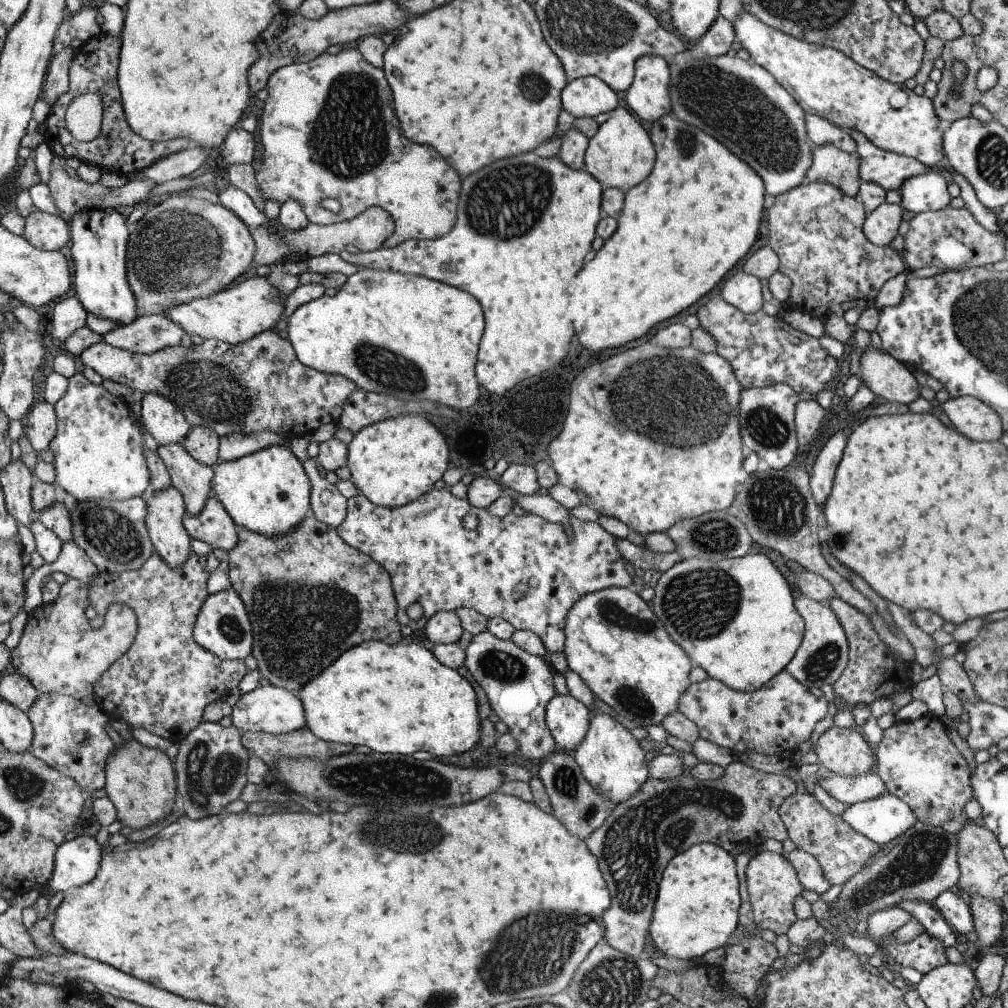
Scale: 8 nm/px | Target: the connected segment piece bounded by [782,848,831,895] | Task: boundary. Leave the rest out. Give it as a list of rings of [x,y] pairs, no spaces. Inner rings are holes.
[[[798,848],[782,855],[795,868],[804,889],[820,895],[830,888],[831,884],[826,880],[819,862],[812,855]]]

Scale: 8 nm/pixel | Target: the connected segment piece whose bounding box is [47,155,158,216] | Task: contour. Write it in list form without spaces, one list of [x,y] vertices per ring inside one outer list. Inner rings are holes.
[[[54,156],[51,167],[51,177],[47,182],[54,204],[58,210],[68,216],[72,216],[79,210],[88,210],[88,208],[116,209],[118,206],[134,208],[144,206],[148,200],[151,200],[150,194],[156,188],[157,182],[150,179],[129,180],[120,187],[104,187],[100,183],[91,185],[82,182],[80,179],[67,175],[64,171],[64,158]]]

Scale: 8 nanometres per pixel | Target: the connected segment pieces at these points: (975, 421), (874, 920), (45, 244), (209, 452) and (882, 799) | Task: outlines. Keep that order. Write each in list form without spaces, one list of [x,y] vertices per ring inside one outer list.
[[[972,395],[950,398],[942,404],[954,428],[966,438],[978,442],[999,441],[1003,426],[999,414]]]
[[[900,907],[887,908],[867,918],[868,929],[866,936],[874,941],[891,936],[901,926],[904,926],[913,916]]]
[[[35,210],[25,220],[24,238],[43,251],[59,251],[70,240],[62,216]]]
[[[198,425],[192,427],[191,432],[187,434],[182,443],[196,462],[212,467],[220,461],[219,437],[212,427]]]
[[[888,791],[876,798],[848,805],[841,817],[848,826],[851,826],[856,832],[863,834],[877,845],[894,842],[896,837],[906,832],[918,821],[908,804]]]

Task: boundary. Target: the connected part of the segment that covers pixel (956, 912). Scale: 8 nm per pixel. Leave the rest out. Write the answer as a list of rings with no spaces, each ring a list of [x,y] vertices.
[[[955,890],[940,893],[940,896],[935,898],[932,903],[940,911],[950,928],[956,928],[960,934],[964,935],[973,931],[973,916],[969,904],[966,904]]]

